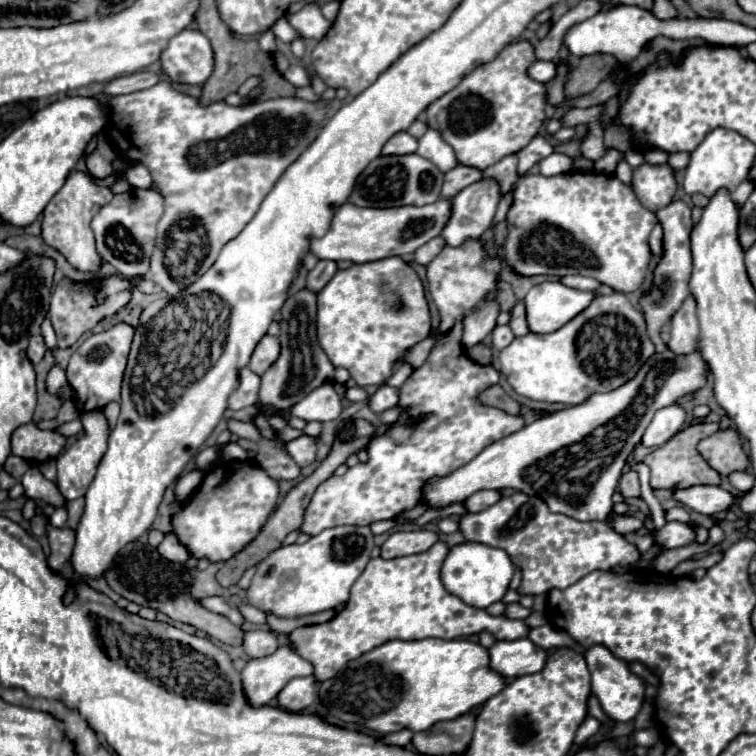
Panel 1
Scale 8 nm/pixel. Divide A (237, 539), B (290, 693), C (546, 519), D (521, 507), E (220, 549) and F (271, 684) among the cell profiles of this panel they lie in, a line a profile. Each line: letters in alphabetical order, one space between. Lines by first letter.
A E
B
C D
F

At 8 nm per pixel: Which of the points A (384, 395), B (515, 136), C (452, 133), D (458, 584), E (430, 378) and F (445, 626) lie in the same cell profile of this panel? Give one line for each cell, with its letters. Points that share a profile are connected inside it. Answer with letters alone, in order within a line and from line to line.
A
B C
D
E
F

